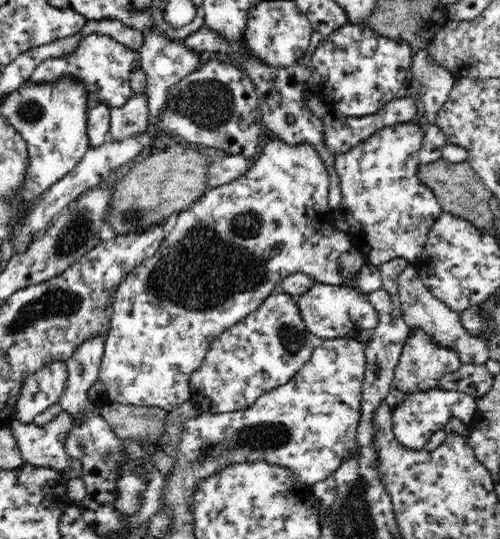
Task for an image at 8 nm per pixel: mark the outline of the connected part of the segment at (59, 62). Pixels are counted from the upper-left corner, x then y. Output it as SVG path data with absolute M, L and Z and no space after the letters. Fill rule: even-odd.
M90 33L83 36L77 47L65 57L49 58L43 60L30 79L33 82L56 82L61 76L71 76L79 78L87 86L87 94L93 95L99 103L105 104L110 108L121 107L134 93L129 85L129 76L132 69L140 67L140 52L131 47L127 47L111 36Z

